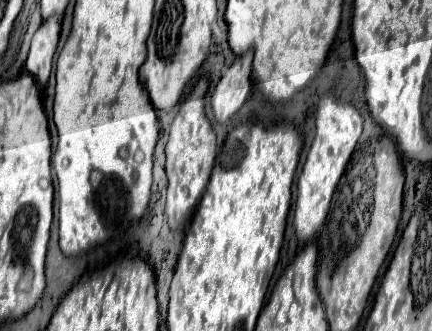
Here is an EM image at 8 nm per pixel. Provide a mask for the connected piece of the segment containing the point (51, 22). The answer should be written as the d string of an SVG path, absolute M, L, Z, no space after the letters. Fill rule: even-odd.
M50 17L42 23L42 27L34 33L32 39L26 71L32 73L42 87L48 83L52 71L52 59L58 45L58 35L60 35L60 21L58 17Z

